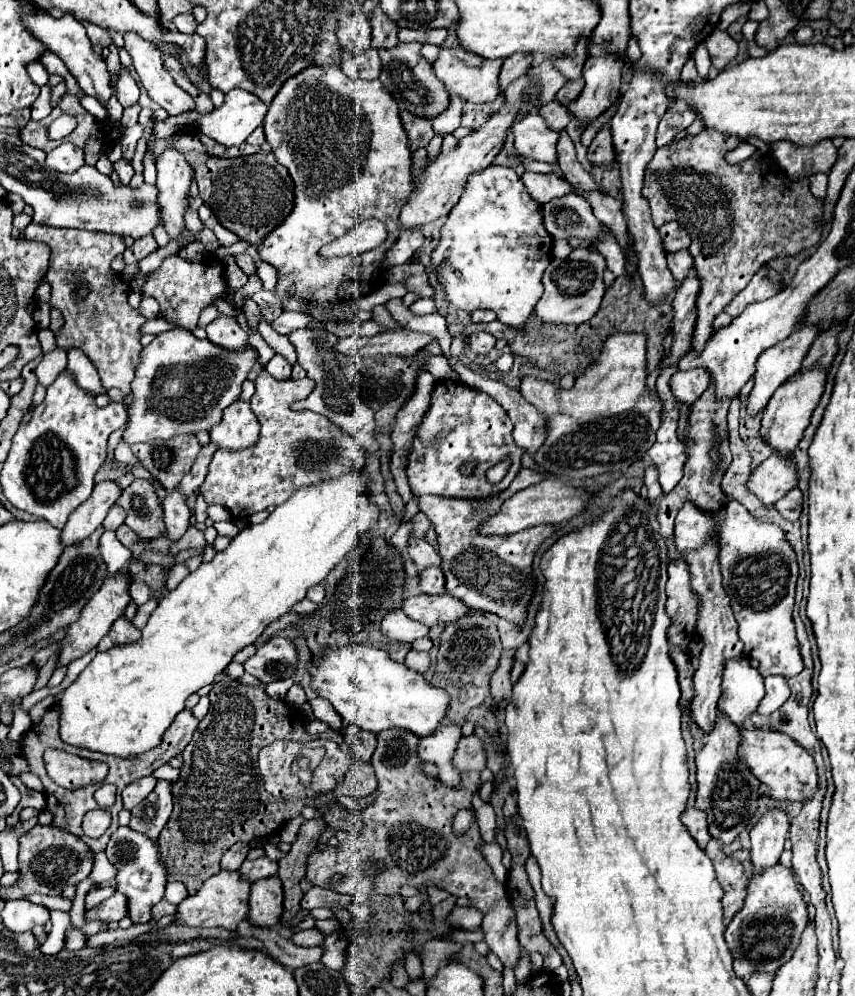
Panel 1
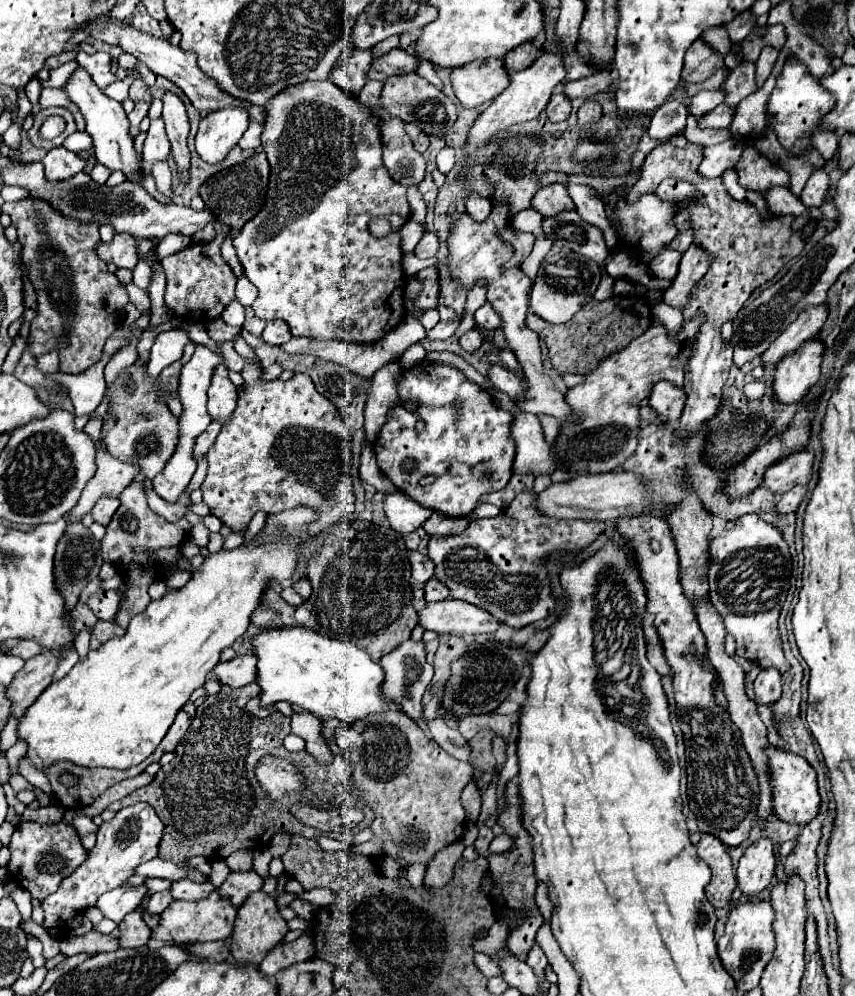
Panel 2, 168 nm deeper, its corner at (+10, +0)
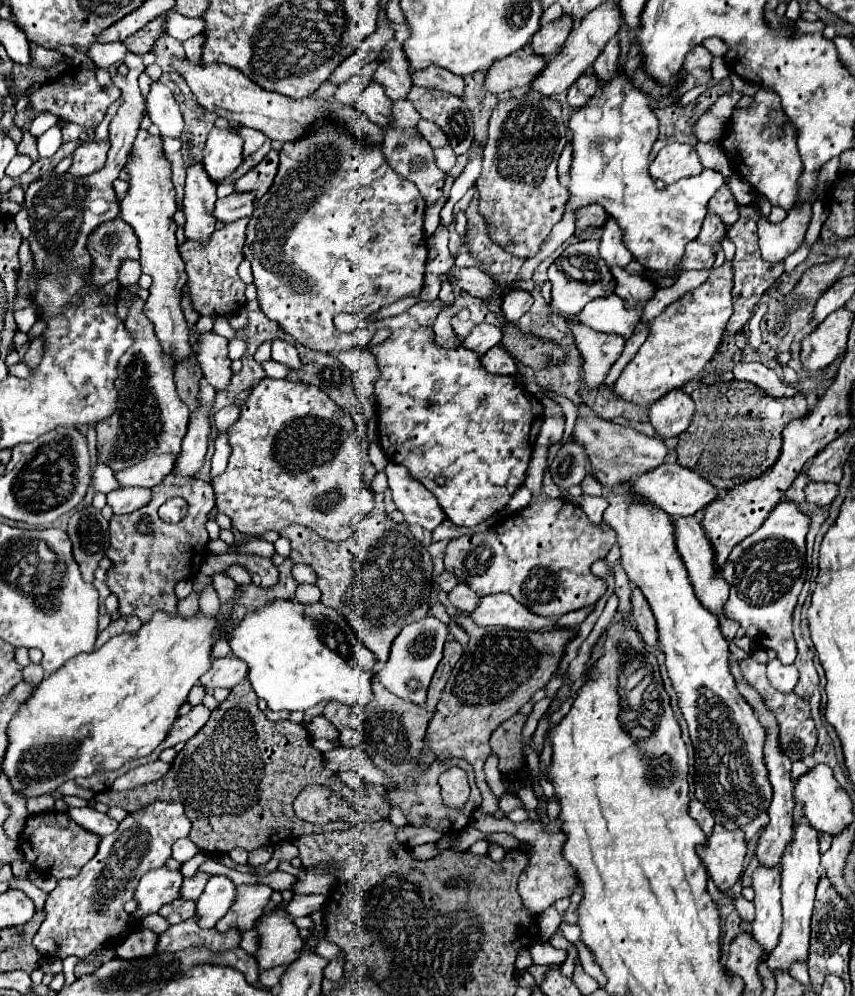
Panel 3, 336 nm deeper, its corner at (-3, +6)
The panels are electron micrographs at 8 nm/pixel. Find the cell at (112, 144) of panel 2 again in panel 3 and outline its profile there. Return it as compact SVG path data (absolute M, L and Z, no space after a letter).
M147 131L137 133L135 145L133 145L133 157L125 165L127 173L131 175L129 191L125 199L121 201L121 219L129 223L139 237L141 247L141 269L143 273L153 277L153 285L149 287L149 299L145 303L143 313L155 327L155 337L161 343L163 351L171 357L171 361L177 365L183 359L187 359L193 353L193 347L189 343L191 327L187 325L183 311L181 311L181 289L187 283L185 275L185 263L177 251L177 239L175 239L175 191L171 185L171 163L163 155L161 137L152 136Z

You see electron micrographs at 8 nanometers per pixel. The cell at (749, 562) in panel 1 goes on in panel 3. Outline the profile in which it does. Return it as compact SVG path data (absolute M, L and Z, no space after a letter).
M781 501L767 521L745 541L733 547L721 577L731 587L725 615L737 621L761 649L773 649L783 665L791 665L797 657L793 639L793 609L805 581L805 535L811 517L807 517L795 501Z

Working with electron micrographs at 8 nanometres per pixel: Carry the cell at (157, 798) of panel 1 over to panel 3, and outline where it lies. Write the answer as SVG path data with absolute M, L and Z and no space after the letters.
M157 801L137 813L129 813L113 835L101 839L97 855L81 869L81 873L75 879L61 879L57 889L49 893L45 903L47 919L33 937L37 953L61 961L75 955L75 977L89 975L93 969L101 967L101 961L87 961L87 957L101 947L115 947L117 941L137 929L139 923L123 909L123 905L133 899L137 881L147 871L163 867L167 859L171 859L173 841L187 837L189 829L191 821L185 817L181 803Z

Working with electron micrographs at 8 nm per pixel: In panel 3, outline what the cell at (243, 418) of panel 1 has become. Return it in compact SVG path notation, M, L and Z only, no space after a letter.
M201 333L197 337L197 361L201 365L203 377L213 385L217 391L225 389L233 377L231 373L231 359L227 355L227 345L229 341L217 333Z

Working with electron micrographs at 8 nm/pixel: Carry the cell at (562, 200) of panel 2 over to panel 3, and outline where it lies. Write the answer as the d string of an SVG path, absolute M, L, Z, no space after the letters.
M589 205L577 211L577 229L575 235L581 237L581 233L585 233L585 229L589 227L603 227L607 221L607 213L605 209L601 209L601 205Z

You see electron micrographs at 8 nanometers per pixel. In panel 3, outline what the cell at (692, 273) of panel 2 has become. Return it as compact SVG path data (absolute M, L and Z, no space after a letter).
M707 213L705 221L703 221L703 227L699 231L699 237L697 241L709 245L709 247L715 247L717 243L721 243L725 237L725 225L721 223L721 219L715 215L715 213Z

